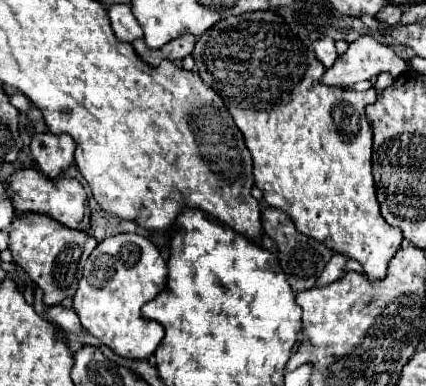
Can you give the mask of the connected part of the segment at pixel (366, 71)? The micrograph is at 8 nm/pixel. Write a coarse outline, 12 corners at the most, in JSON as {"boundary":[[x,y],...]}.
{"boundary":[[359,36],[325,70],[321,84],[345,86],[381,72],[405,60],[373,36]]}

